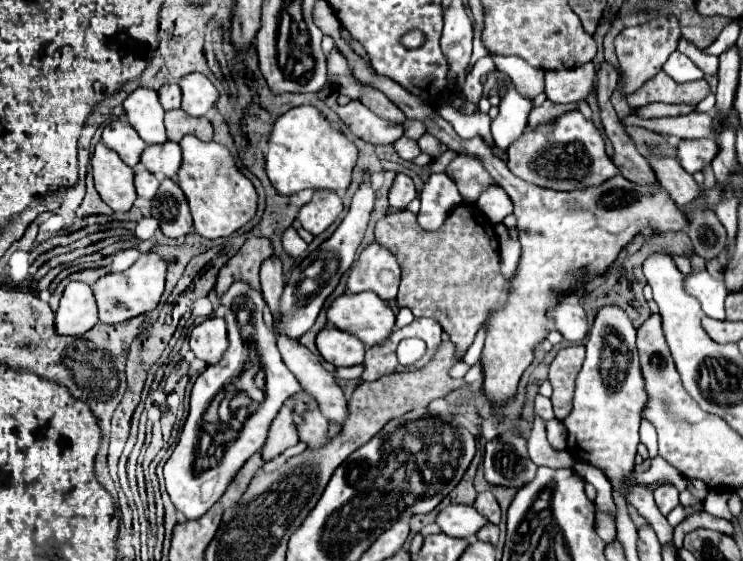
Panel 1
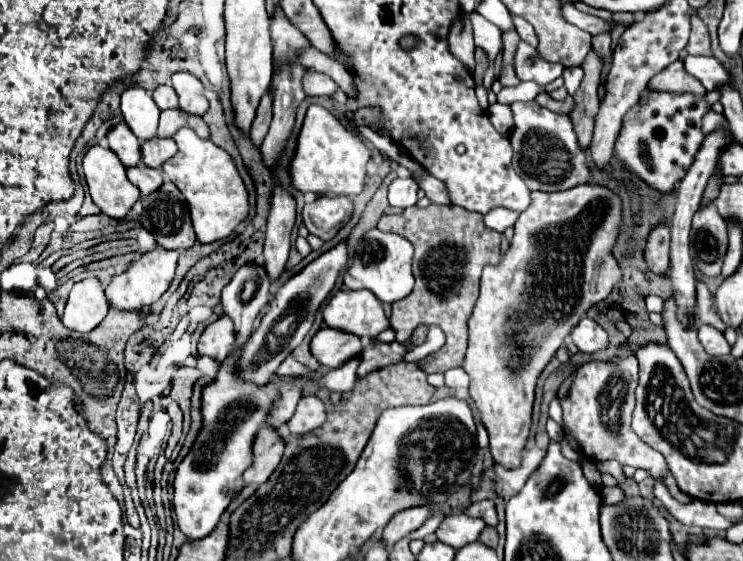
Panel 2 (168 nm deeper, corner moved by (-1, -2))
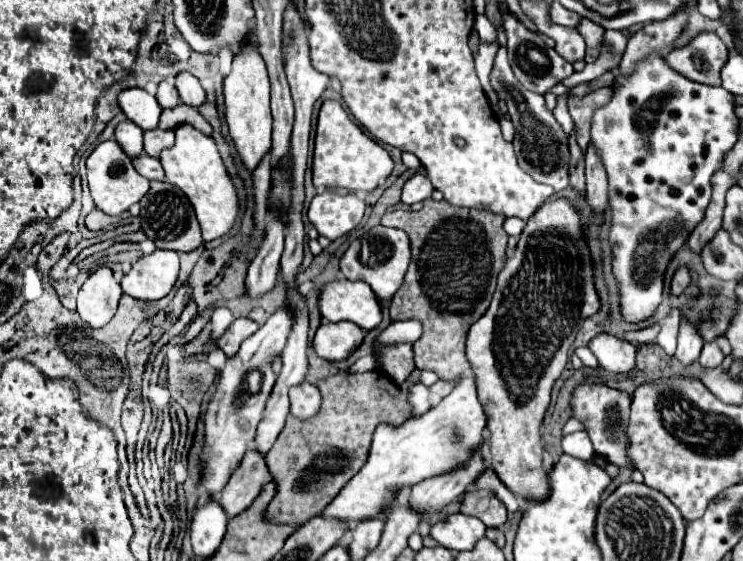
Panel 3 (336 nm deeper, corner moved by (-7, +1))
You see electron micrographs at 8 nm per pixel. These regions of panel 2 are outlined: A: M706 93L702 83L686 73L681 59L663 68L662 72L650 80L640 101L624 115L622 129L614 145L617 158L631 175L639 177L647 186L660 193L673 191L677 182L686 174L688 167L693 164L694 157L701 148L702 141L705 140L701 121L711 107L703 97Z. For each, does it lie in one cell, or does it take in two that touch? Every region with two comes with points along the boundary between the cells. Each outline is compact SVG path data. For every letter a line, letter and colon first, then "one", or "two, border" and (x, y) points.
A: two, border (645, 93), (651, 91), (688, 92), (702, 96)

